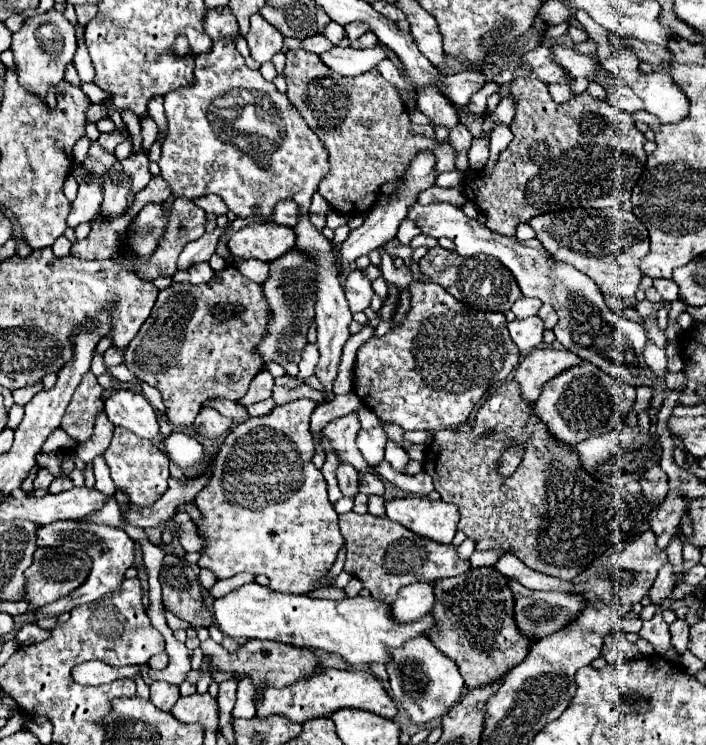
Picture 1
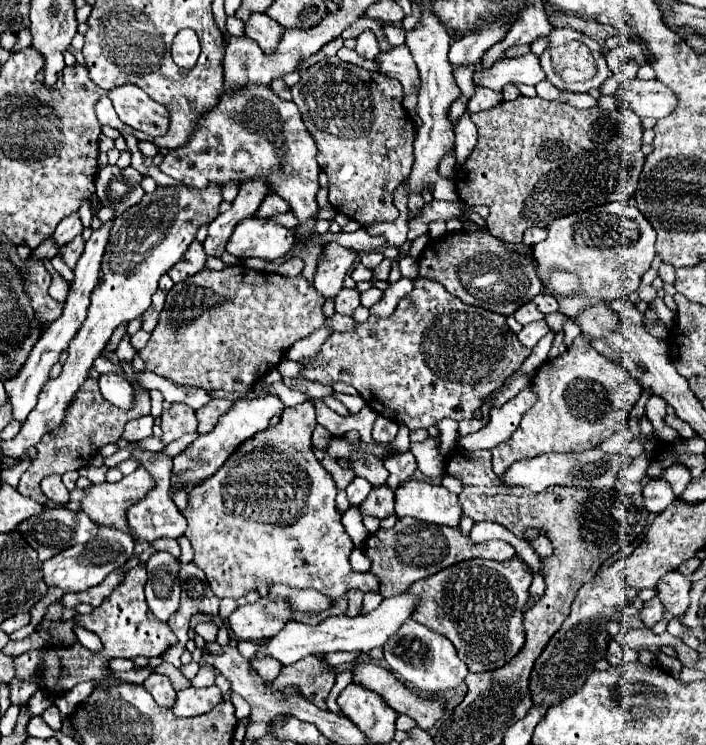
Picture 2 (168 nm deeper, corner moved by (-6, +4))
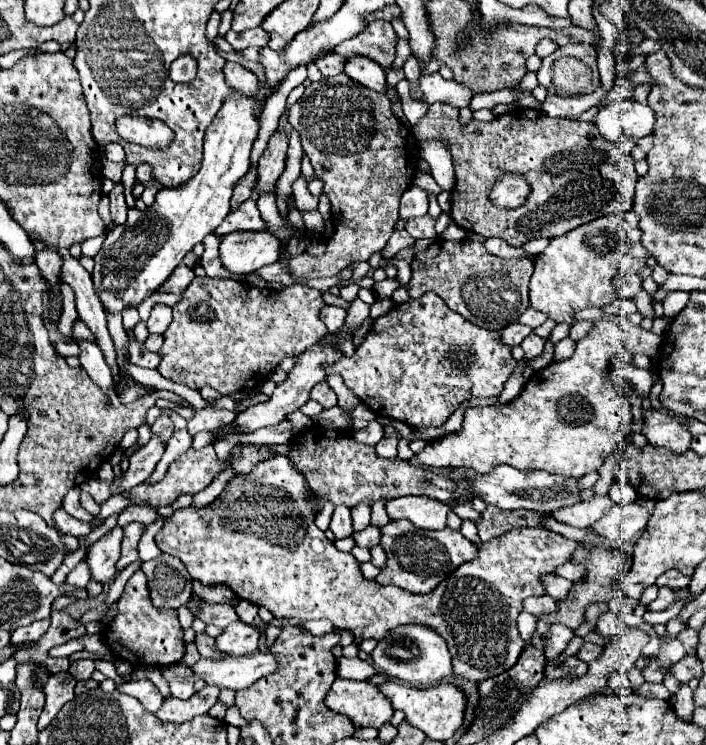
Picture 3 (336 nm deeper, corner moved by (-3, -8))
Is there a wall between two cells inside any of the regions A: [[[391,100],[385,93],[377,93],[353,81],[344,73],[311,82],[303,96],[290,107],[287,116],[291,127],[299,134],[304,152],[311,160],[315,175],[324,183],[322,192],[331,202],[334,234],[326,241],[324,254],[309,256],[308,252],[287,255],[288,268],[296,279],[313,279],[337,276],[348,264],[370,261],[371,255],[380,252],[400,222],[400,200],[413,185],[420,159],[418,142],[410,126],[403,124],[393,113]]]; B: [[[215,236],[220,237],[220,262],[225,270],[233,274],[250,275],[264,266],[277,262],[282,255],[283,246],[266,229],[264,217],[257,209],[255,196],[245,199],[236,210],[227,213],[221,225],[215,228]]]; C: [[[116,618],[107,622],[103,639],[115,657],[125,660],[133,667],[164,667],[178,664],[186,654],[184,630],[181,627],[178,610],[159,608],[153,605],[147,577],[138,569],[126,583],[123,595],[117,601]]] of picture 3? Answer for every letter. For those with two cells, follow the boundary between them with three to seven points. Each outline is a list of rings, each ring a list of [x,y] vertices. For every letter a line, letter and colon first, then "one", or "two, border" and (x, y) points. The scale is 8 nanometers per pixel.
A: one
B: two, border (265, 229), (235, 230), (220, 237)
C: one

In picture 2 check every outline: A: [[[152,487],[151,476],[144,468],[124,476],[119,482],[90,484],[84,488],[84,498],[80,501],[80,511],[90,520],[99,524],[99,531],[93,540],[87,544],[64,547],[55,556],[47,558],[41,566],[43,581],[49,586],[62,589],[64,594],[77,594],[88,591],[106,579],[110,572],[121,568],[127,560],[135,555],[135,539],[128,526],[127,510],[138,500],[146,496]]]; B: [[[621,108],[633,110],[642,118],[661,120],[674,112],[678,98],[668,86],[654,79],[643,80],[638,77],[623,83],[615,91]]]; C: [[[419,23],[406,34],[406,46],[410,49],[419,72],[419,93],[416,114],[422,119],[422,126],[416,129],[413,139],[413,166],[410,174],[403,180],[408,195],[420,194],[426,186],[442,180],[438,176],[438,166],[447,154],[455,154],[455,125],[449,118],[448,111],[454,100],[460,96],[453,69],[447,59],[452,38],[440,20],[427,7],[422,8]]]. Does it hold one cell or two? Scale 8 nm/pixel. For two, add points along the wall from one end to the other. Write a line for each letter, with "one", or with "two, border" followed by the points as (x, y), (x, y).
A: two, border (99, 527), (111, 527), (114, 530), (124, 531), (132, 537)
B: one
C: one

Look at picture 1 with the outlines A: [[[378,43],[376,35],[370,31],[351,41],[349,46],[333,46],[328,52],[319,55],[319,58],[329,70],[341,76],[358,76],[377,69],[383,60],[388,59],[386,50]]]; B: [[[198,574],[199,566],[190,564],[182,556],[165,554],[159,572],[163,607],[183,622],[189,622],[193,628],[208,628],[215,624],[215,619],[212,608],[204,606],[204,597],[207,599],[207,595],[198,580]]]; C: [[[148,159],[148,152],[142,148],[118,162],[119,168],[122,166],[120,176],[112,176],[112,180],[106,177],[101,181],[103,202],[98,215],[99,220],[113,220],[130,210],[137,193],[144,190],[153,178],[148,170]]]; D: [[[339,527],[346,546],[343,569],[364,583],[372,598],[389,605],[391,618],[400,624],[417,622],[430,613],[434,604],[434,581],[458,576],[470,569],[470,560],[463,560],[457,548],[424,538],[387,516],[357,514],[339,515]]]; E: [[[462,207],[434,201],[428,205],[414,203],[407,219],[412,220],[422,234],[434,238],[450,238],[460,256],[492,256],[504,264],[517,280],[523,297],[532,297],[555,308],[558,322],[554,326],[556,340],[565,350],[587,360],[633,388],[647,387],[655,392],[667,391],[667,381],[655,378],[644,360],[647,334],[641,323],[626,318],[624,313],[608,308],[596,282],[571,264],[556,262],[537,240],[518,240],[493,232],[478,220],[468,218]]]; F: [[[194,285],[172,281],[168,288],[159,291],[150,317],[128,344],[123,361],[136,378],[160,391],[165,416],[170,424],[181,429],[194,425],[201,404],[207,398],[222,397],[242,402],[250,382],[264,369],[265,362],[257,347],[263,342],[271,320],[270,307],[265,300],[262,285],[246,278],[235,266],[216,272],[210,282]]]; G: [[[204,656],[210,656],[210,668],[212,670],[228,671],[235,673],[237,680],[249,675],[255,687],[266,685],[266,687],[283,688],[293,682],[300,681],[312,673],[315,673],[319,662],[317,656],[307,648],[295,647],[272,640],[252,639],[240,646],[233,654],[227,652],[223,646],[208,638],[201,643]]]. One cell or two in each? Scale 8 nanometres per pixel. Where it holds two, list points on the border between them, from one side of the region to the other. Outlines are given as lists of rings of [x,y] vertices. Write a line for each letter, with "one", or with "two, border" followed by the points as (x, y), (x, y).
A: two, border (376, 45), (368, 48), (350, 47)
B: one
C: one
D: two, border (432, 583), (416, 581), (404, 585), (388, 604)
E: one
F: one
G: one

